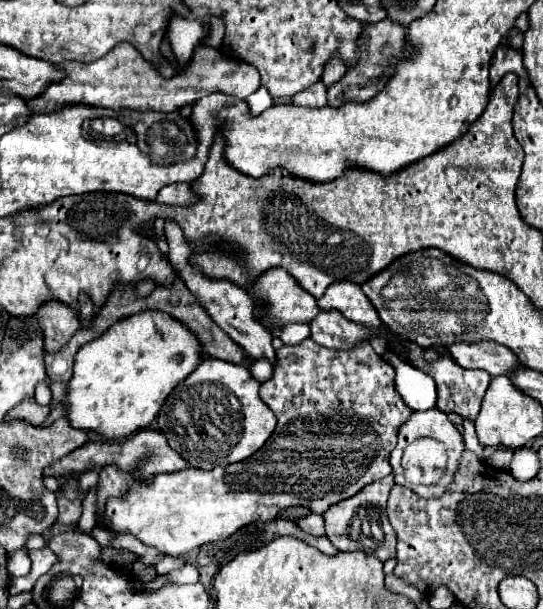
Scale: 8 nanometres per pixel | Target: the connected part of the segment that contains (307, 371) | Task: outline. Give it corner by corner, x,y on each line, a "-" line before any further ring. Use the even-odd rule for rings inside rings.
306,338
302,340
300,344
296,346
282,346
280,350
276,350
276,356
278,356
278,364
274,368
274,376
262,384
260,388
260,396
264,398
264,402
270,406
270,410
276,414
278,418
278,424
276,424
276,430
272,432
272,436
266,440
266,444
252,456
252,458
246,458
242,462
236,462
236,464
228,464
228,466
216,466
212,470
200,470
200,468
186,468
186,470
180,470
180,472
174,472
174,474
156,474
152,480
142,480
140,484
138,482
132,482
132,486
128,488
126,496
118,496
118,498
108,498
106,500
106,508
100,516
100,522
108,522
110,528
118,534
132,534
134,538
138,538
142,544
146,546
152,546
152,548
158,548
162,554
170,554
170,556
182,556
194,548
200,548
202,544
206,542
216,542
216,540
224,540
228,536
232,536
238,528
242,526
248,526
252,522
268,522
268,520
274,520
276,514
286,508
286,506
306,506
310,508
312,512
316,514
322,514
324,508
328,508
330,504
336,504
340,500
346,500
354,494
358,494
364,486
372,484
374,480
380,480
384,476
388,476
392,472
390,468
390,452
392,448
396,446
396,440
398,440
398,432
402,428
402,424
412,416
412,408
406,406
406,402
402,400
402,396
396,392
396,386
394,386
394,376
396,376
396,370
394,366
390,366
382,356
378,356
372,346
368,344
368,340
362,340
356,344
356,348
352,350
330,350
330,348
324,348
320,344
316,344
314,340

